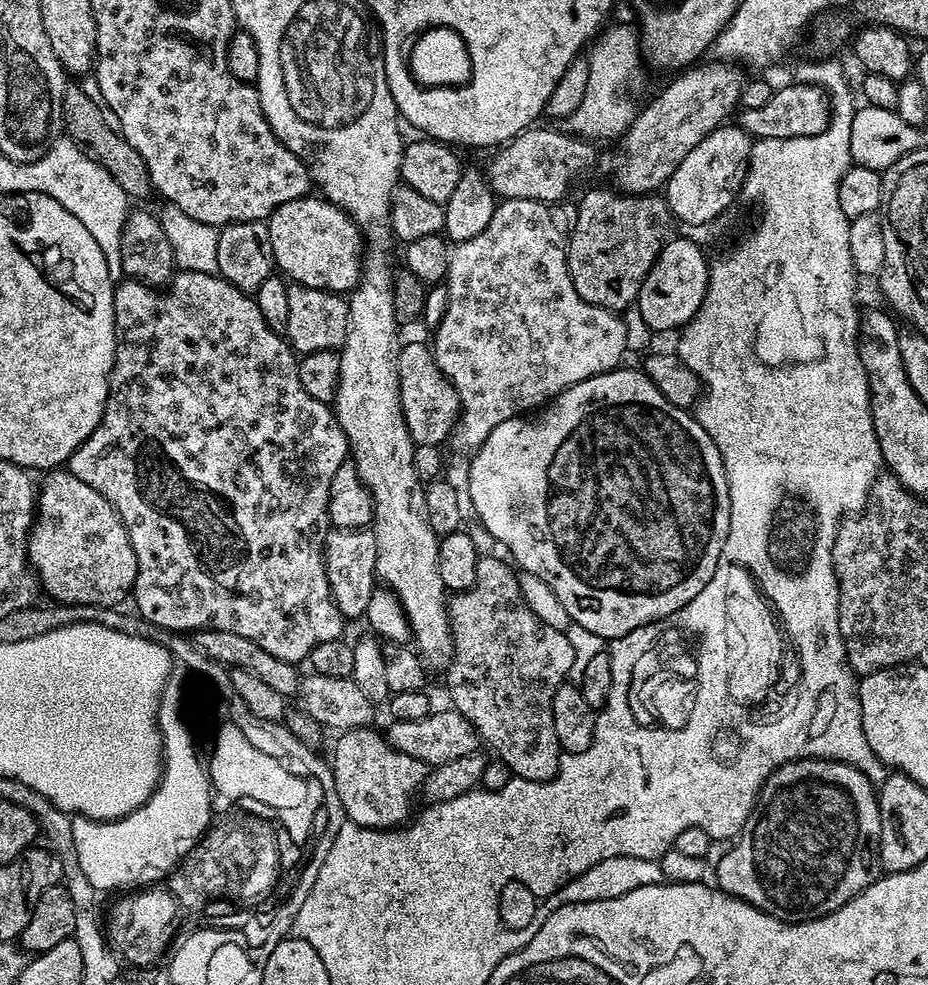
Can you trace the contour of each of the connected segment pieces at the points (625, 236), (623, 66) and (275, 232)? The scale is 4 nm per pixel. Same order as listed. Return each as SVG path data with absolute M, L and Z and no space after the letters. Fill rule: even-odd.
M609 188L590 189L581 198L580 209L574 212L568 238L568 273L574 282L574 290L578 290L582 299L620 314L625 308L635 305L642 282L646 274L650 274L650 266L654 266L666 243L664 227L670 221L670 213L663 195L629 194Z
M616 24L605 27L599 33L598 39L591 45L590 53L587 57L590 66L590 82L586 82L586 95L582 98L582 102L578 105L578 110L574 110L574 114L570 114L566 121L567 131L573 136L580 136L584 140L593 142L601 142L600 140L612 140L623 137L628 131L628 127L634 122L638 111L638 103L628 91L636 88L640 84L640 64L642 65L642 49L640 46L640 37L637 29L632 28L628 24Z
M315 195L286 202L268 217L266 223L270 230L270 246L274 246L276 268L293 284L337 294L351 293L360 282L366 241L348 213Z

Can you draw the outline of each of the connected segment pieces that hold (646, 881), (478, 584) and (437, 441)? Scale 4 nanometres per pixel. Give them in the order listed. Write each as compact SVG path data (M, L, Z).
M615 856L614 858L606 858L602 862L598 862L594 866L590 866L582 874L574 876L570 882L566 882L553 896L545 896L537 903L536 913L534 914L534 922L530 922L530 926L522 926L519 935L524 940L534 938L534 934L542 926L542 922L546 922L546 918L554 910L561 908L563 904L581 904L582 902L598 902L606 898L618 898L622 894L630 894L630 890L638 890L638 886L654 886L655 884L665 883L663 863L660 860L647 860L646 858L630 858L629 856Z
M496 554L481 556L474 586L455 593L447 601L448 625L452 628L455 652L446 672L448 692L452 695L451 707L476 727L481 741L500 755L497 756L499 763L507 766L512 776L521 776L534 782L552 780L560 773L562 755L558 734L554 734L552 703L554 694L565 683L567 676L564 675L575 669L574 646L570 646L567 632L546 626L546 622L542 622L538 614L530 610L520 592L517 569L507 559L499 560L498 557Z
M405 343L398 354L398 390L406 426L413 444L443 445L451 437L456 421L460 419L460 399L454 386L436 364L431 347Z

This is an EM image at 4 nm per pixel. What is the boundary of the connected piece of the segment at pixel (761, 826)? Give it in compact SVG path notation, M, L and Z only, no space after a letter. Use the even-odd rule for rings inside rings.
M791 760L766 778L733 848L716 864L715 883L721 892L745 900L787 924L817 920L846 906L868 885L876 883L881 834L878 792L862 770L837 760Z

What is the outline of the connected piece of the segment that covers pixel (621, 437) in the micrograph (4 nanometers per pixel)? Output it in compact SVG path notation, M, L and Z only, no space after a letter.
M621 366L594 378L586 378L560 393L540 414L537 420L517 418L502 422L502 426L494 426L494 430L490 430L490 438L482 441L478 451L471 453L466 496L472 499L475 519L484 524L497 545L508 547L507 555L523 571L538 574L538 578L542 578L542 582L558 594L558 602L566 606L569 621L590 630L590 634L598 634L606 642L611 642L630 634L630 630L638 630L638 626L653 624L656 620L667 621L668 617L682 610L682 606L698 598L702 586L710 582L718 566L718 554L722 554L722 546L730 530L728 475L718 454L718 446L714 446L710 434L702 430L695 415L666 402L666 398L662 398L662 390L658 390L658 386L654 386L639 367Z

